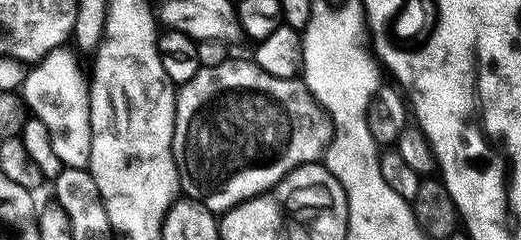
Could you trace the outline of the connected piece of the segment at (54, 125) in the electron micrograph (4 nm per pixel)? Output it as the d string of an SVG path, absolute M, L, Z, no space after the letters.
M60 47L47 54L34 67L26 70L21 86L21 100L30 116L43 123L57 151L57 159L68 169L87 169L91 154L91 124L89 123L89 83L79 71L76 54Z

